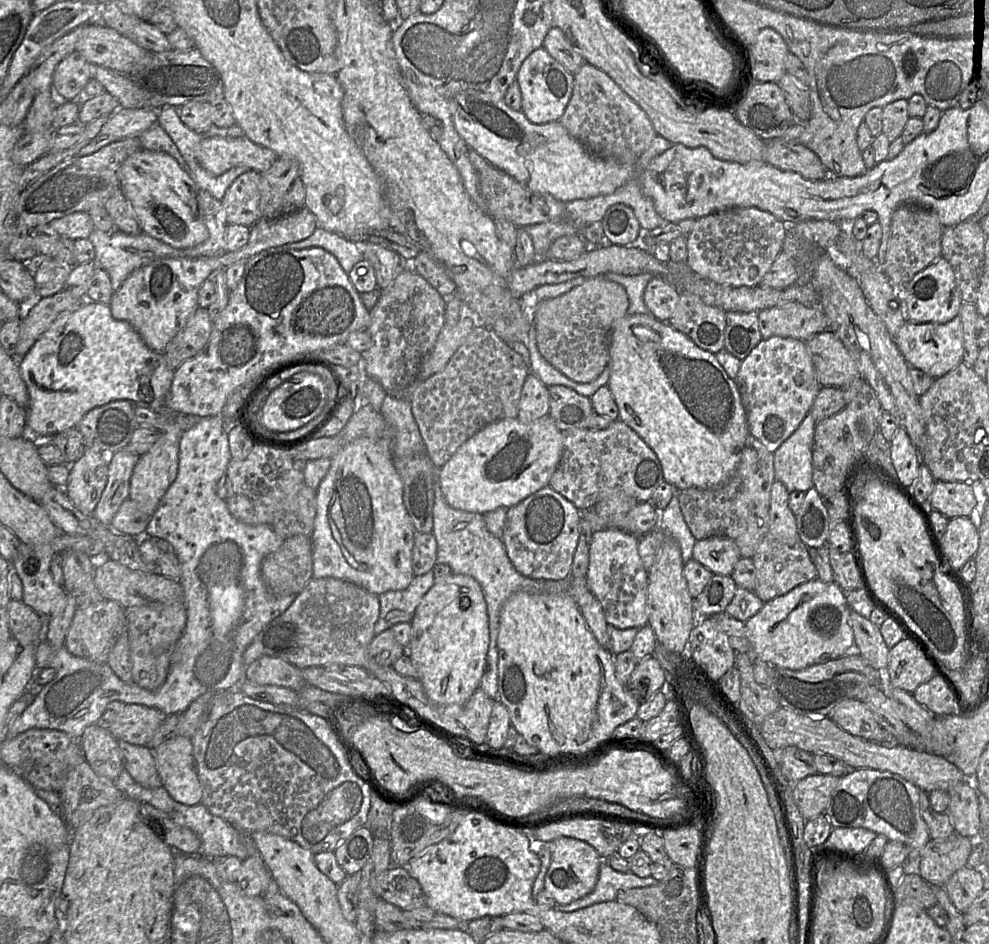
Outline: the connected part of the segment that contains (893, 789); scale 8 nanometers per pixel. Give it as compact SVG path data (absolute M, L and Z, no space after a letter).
M870 768L855 769L840 777L838 785L831 794L825 815L833 828L863 827L872 830L876 834L885 835L889 841L904 843L910 849L907 859L901 864L904 867L904 874L905 872L919 874L920 853L931 839L927 825L920 812L919 795L920 789L899 775Z

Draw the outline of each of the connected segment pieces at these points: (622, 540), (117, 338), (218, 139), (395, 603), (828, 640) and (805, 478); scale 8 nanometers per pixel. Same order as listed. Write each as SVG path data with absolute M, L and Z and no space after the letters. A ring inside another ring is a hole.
M606 528L594 531L589 549L587 586L601 604L608 624L619 628L647 625L647 571L638 553L639 537L629 532Z
M86 298L80 308L75 311L65 311L55 319L24 356L19 365L19 372L29 394L29 405L26 409L26 428L28 432L35 435L34 441L36 442L41 439L51 439L56 433L77 427L87 412L113 401L127 400L132 404L149 407L154 412L172 412L165 406L165 399L170 392L175 370L169 366L165 354L150 349L128 322L114 319L109 305L88 301Z
M245 135L239 137L213 136L195 145L198 163L210 174L219 176L237 166L247 166L262 173L277 160L277 155Z
M431 570L424 575L414 576L404 590L387 591L378 595L380 613L374 627L374 635L381 634L397 623L411 623L416 608L434 583L435 578Z
M816 578L796 586L788 593L765 602L754 616L745 621L751 656L775 667L802 670L851 653L854 650L854 636L850 624L851 610L843 589L836 582L825 583Z
M806 415L799 427L773 453L774 477L788 492L807 492L813 487L812 453L816 421Z

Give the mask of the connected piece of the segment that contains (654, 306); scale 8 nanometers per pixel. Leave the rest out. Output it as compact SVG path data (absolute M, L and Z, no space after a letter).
M654 276L644 291L644 303L652 316L668 322L680 298L680 292L660 277Z

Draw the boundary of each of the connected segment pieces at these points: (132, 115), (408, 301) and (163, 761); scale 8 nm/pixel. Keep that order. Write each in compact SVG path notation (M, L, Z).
M119 108L99 133L75 157L90 155L102 147L127 137L139 137L158 120L158 111L149 108Z
M410 268L401 269L389 286L379 291L379 299L370 310L371 322L367 328L372 344L362 353L363 371L379 382L387 394L409 399L419 383L421 366L433 349L445 324L444 298L420 275Z
M172 736L154 751L163 788L177 802L195 805L201 801L202 785L198 778L191 740Z

